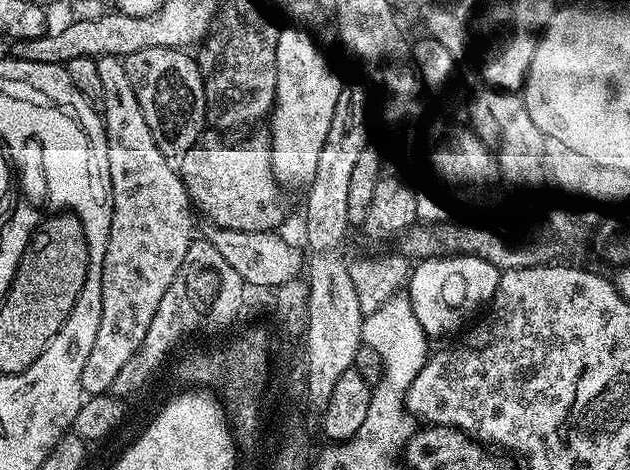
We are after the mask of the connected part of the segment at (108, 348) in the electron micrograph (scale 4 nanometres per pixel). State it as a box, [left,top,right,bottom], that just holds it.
[81,56,193,397]

